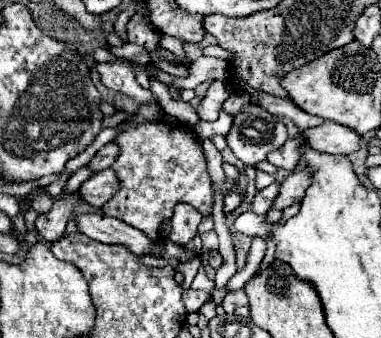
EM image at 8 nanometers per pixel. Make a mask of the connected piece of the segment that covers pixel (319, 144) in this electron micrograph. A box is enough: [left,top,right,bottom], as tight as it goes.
[302,122,360,156]

